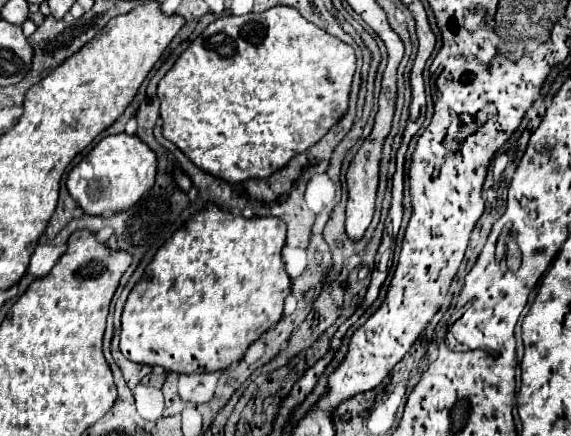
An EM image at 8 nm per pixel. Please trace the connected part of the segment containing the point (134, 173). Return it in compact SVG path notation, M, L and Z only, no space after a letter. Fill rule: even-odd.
M137 135L103 137L67 175L67 189L79 207L89 215L119 213L131 209L155 183L157 157Z

